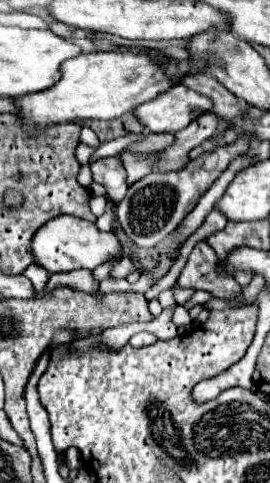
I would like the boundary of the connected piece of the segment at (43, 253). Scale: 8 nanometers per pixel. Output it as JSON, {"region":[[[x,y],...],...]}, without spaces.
{"region":[[[60,215],[50,219],[44,227],[36,231],[32,237],[32,251],[38,265],[48,265],[50,271],[72,271],[72,269],[96,269],[102,263],[108,261],[120,261],[126,257],[124,245],[120,239],[110,231],[100,231],[94,223],[72,217],[72,215]]]}

